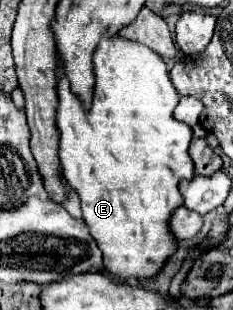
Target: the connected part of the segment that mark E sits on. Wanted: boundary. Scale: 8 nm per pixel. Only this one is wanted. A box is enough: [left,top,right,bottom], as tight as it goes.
[57,37,195,281]

